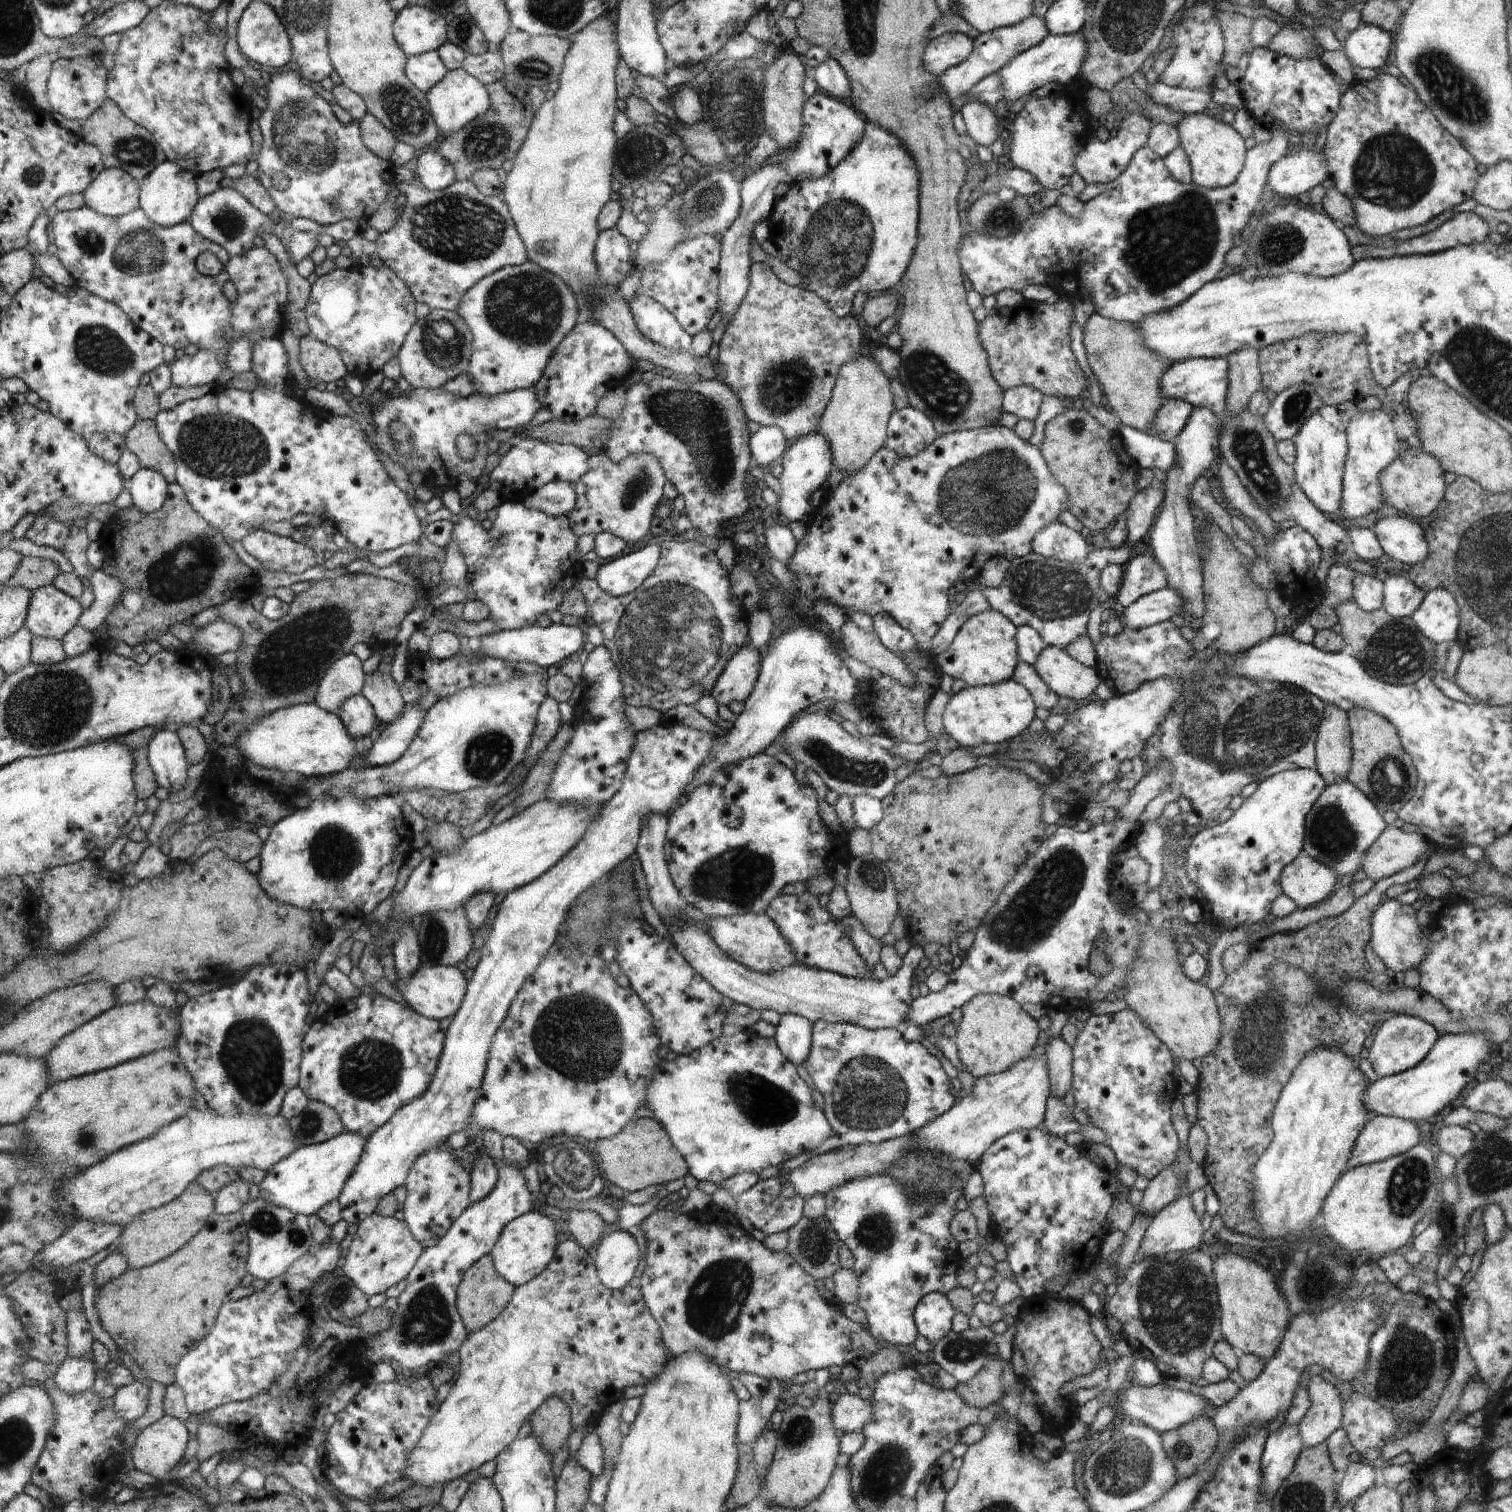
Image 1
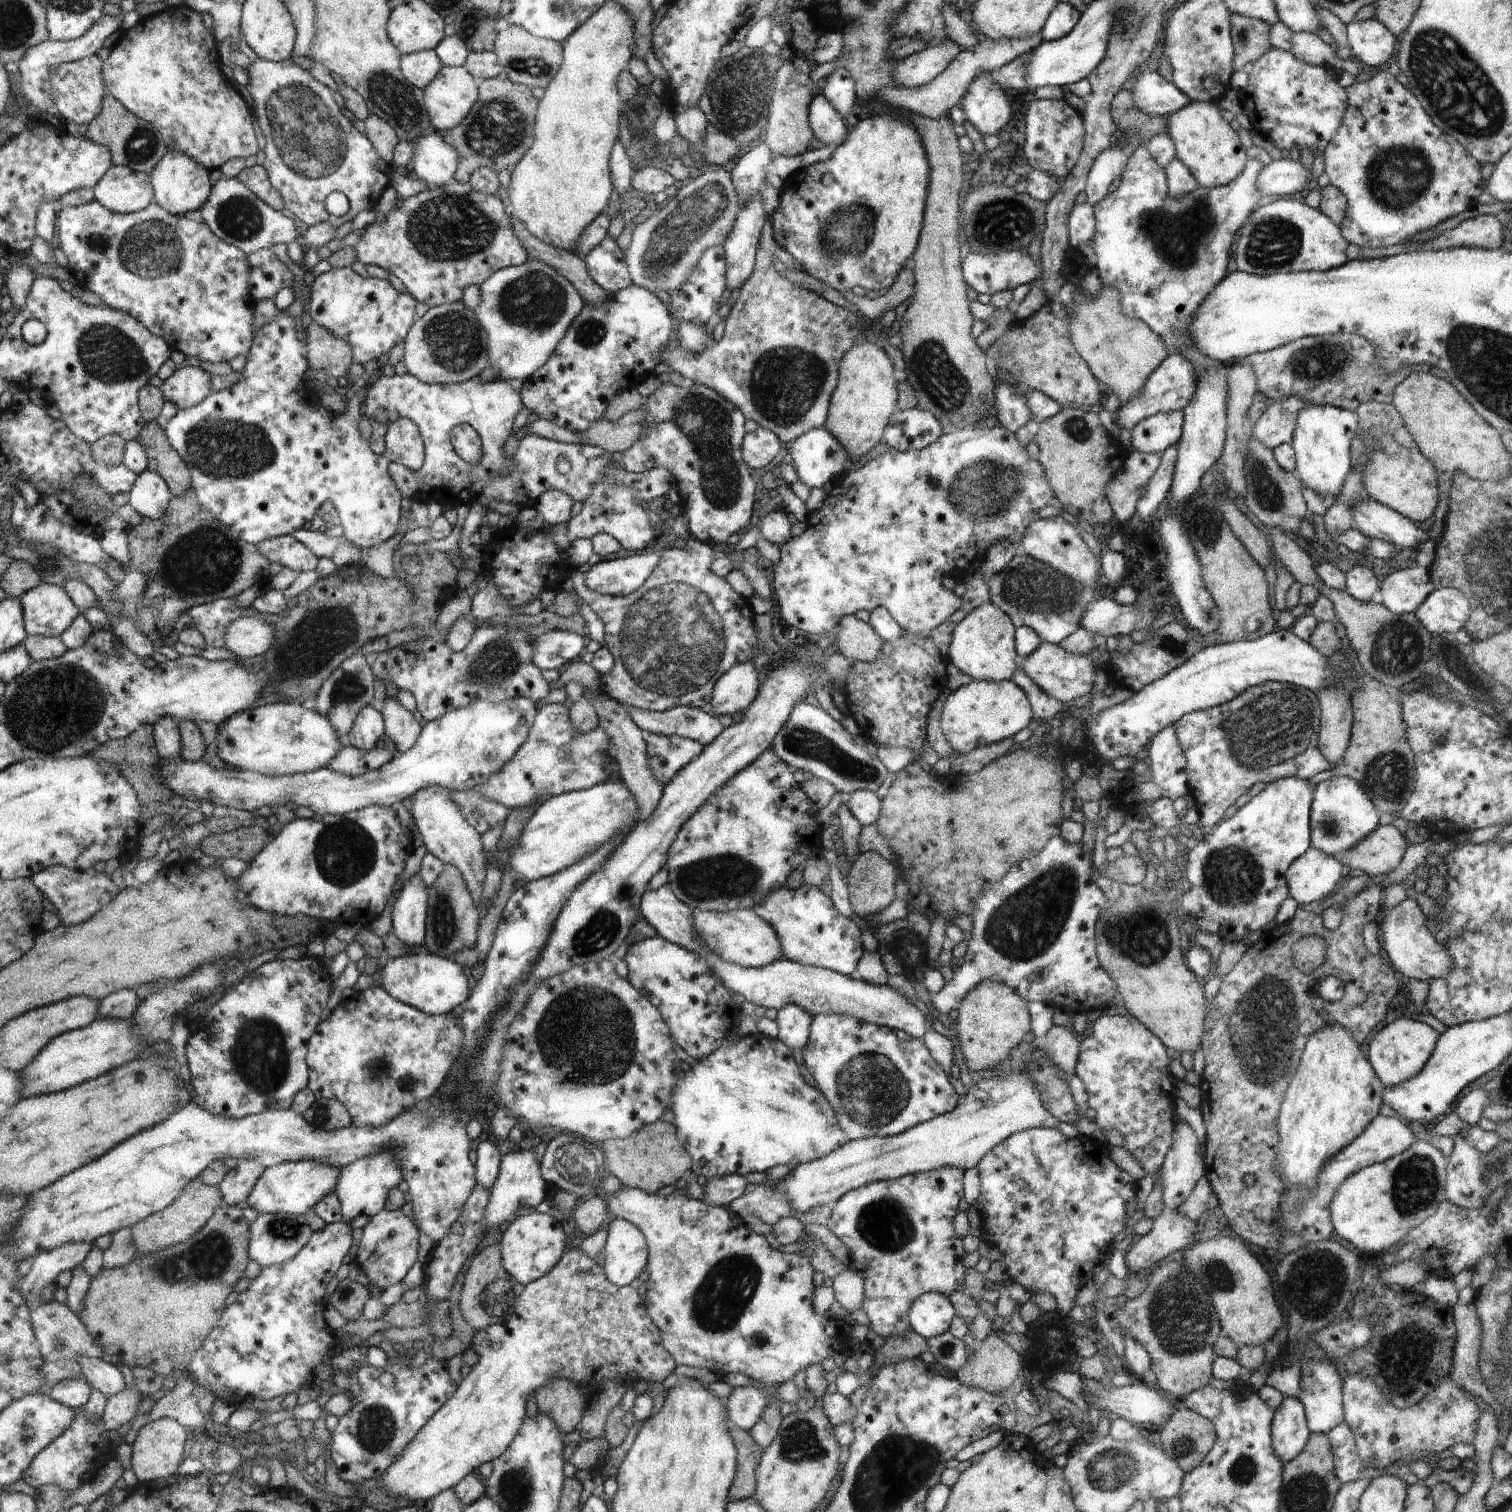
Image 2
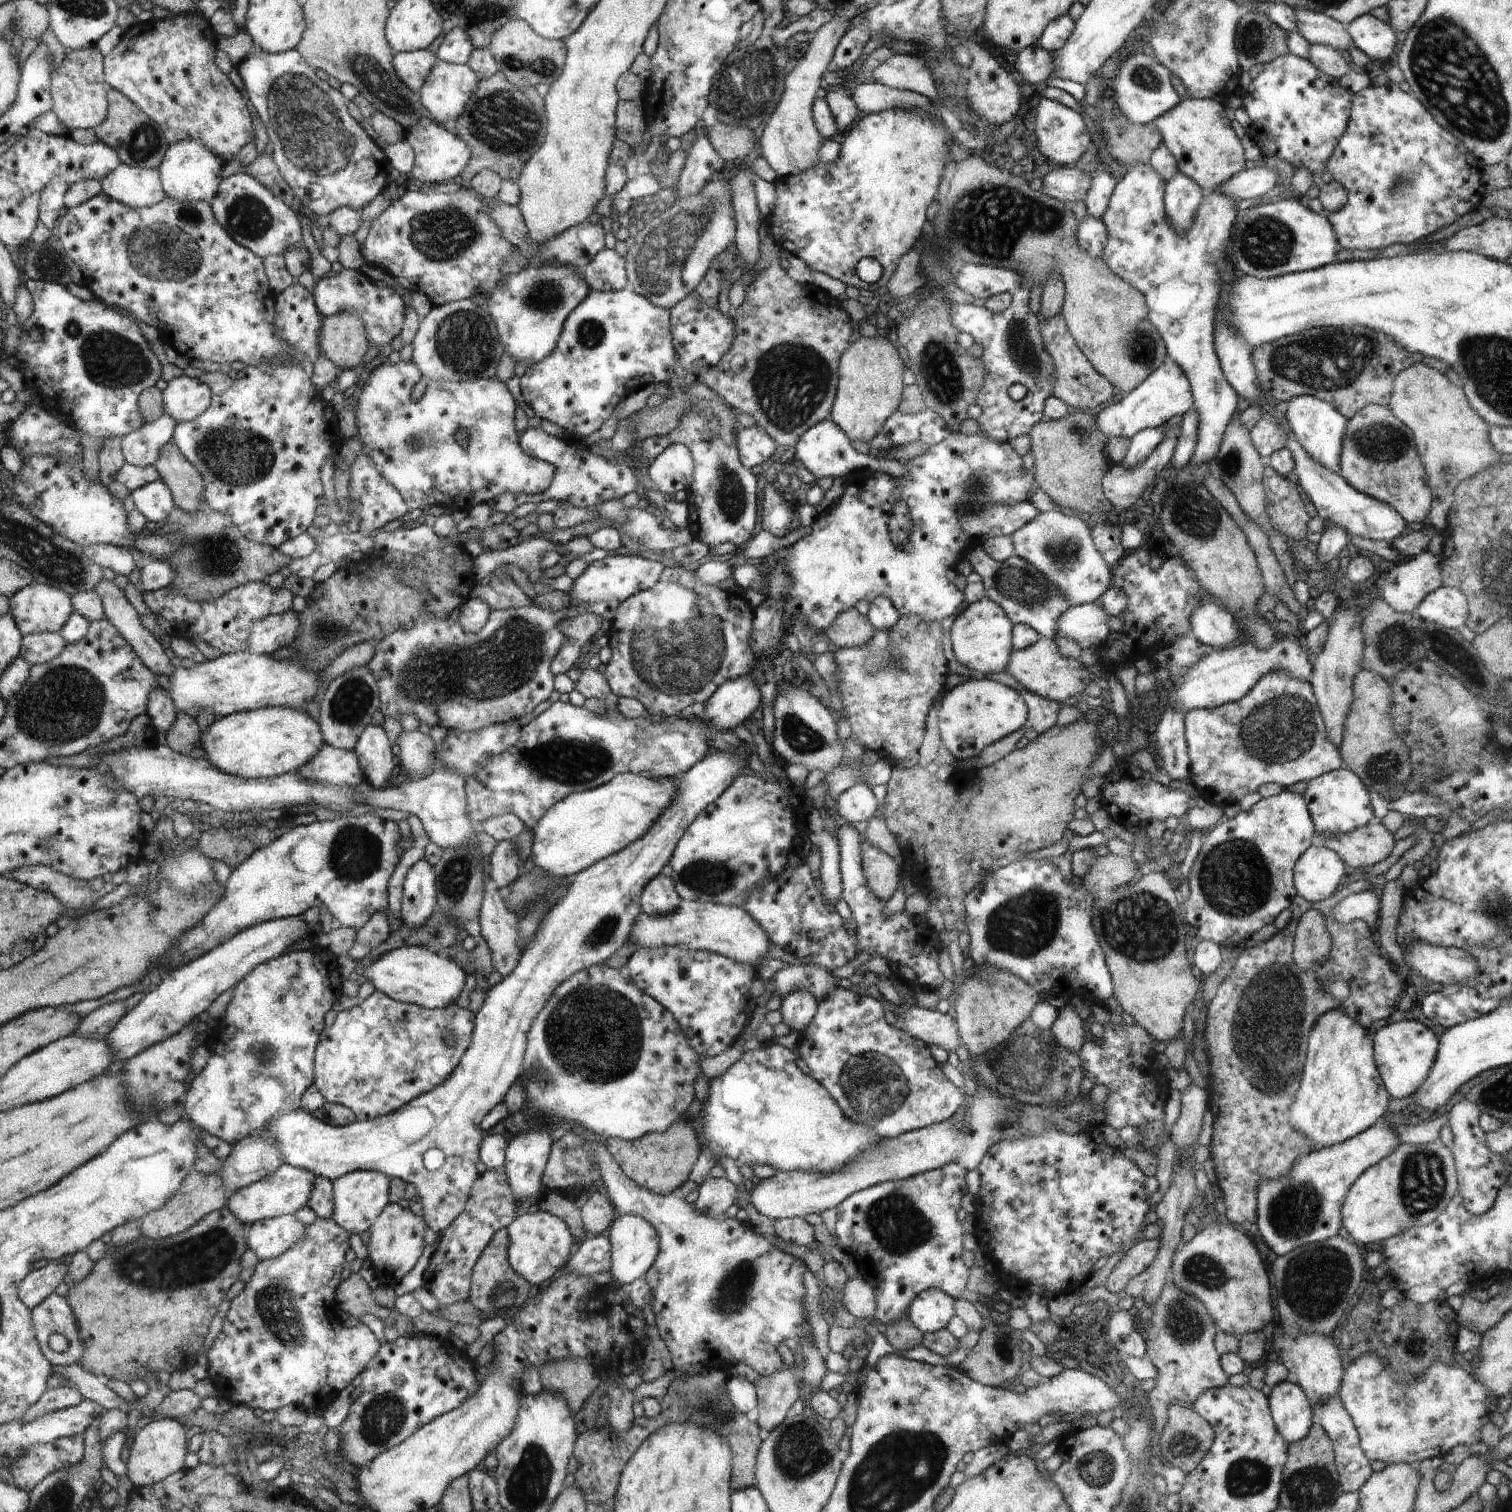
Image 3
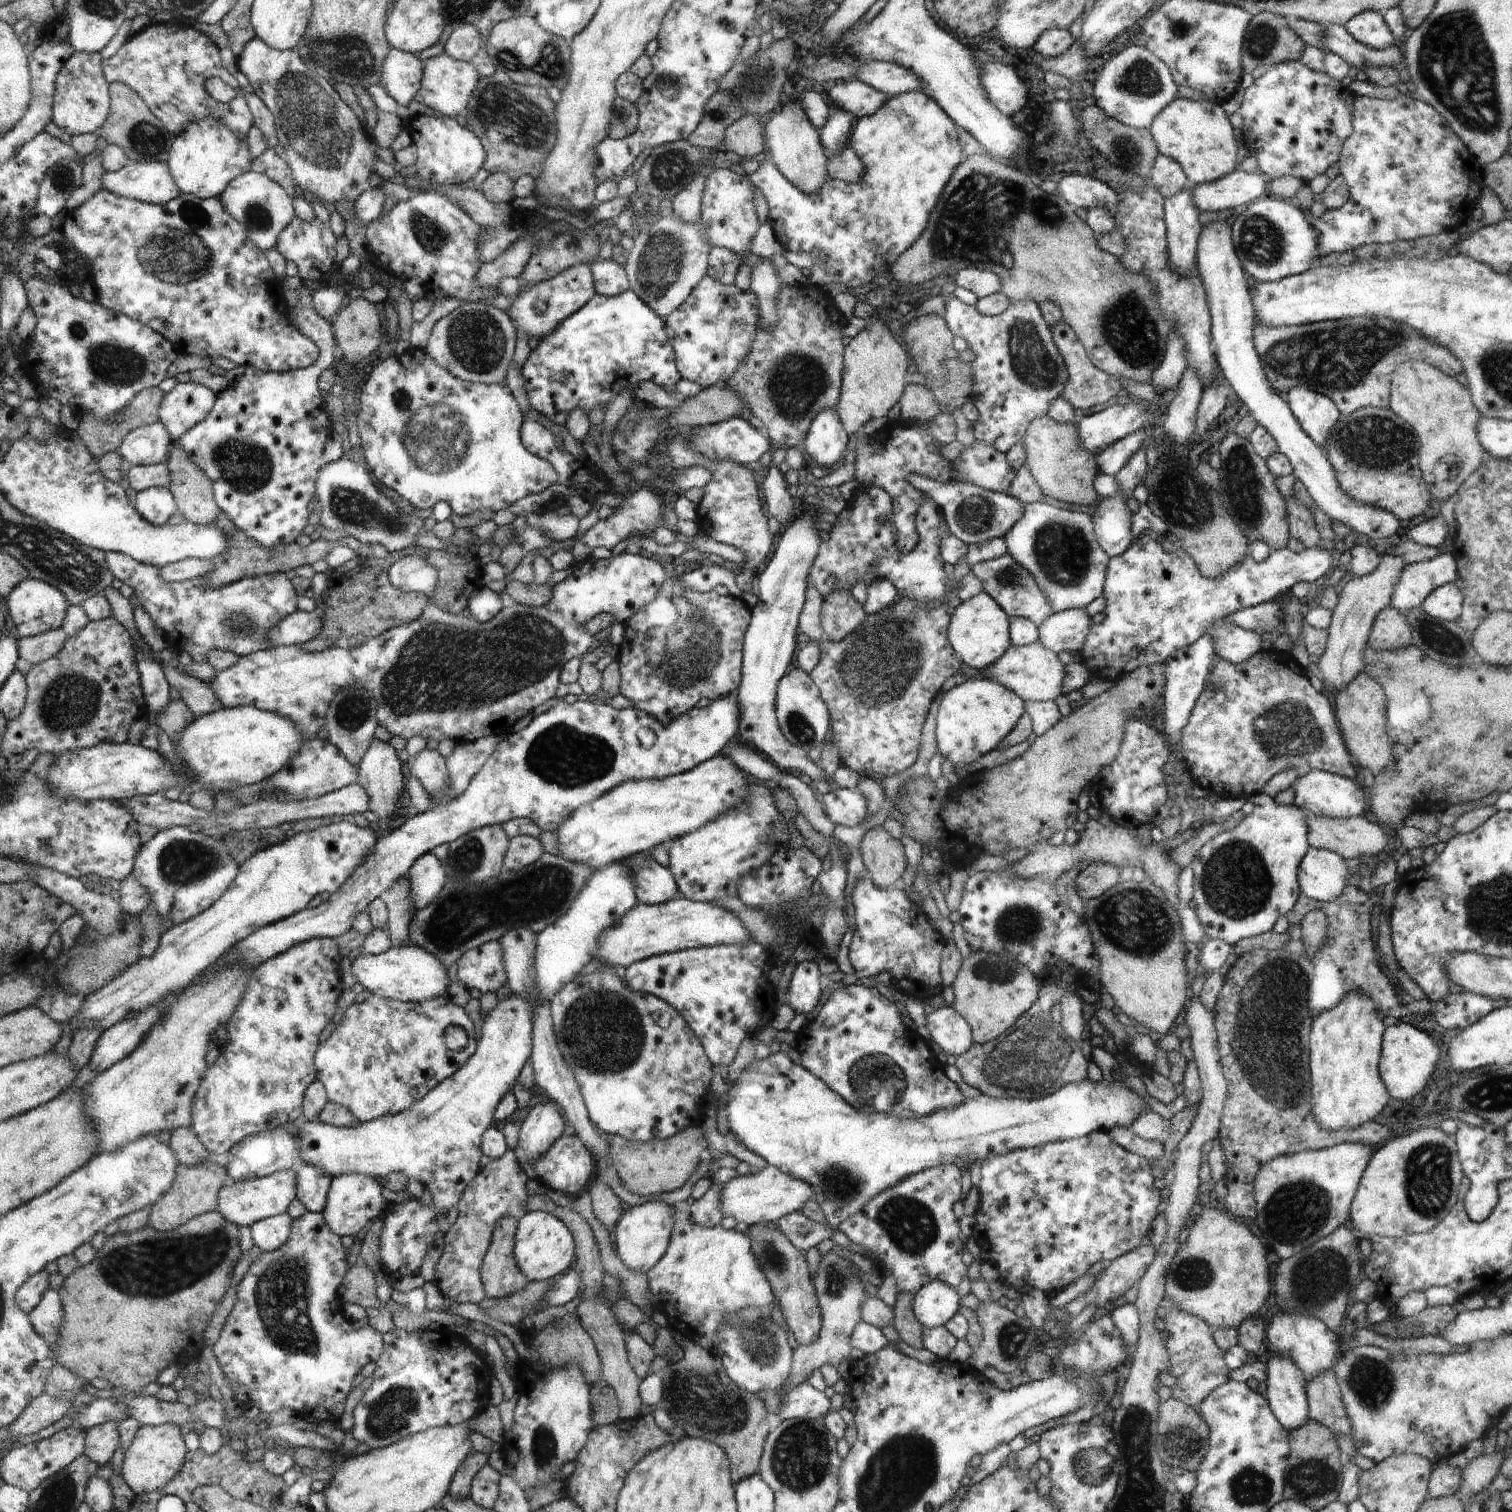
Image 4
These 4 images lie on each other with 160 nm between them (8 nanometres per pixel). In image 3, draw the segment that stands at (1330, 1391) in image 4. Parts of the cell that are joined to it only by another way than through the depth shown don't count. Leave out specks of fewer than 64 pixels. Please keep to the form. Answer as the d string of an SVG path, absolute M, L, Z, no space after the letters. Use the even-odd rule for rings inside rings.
M1334 1395L1323 1403L1318 1402L1311 1406L1314 1417L1320 1419L1319 1425L1333 1442L1335 1450L1335 1465L1338 1471L1340 1486L1344 1493L1356 1492L1369 1479L1372 1474L1370 1461L1366 1458L1359 1443L1359 1434L1356 1425L1352 1422L1350 1415L1346 1412L1340 1399L1340 1395Z

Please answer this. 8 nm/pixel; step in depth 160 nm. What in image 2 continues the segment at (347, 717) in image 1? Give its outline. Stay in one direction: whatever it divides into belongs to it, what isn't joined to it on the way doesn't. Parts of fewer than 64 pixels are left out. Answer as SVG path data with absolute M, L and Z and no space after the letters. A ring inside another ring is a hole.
M372 704L366 705L360 709L351 731L349 732L349 744L357 749L372 751L376 742L384 736L385 720L382 720L380 712L372 707Z

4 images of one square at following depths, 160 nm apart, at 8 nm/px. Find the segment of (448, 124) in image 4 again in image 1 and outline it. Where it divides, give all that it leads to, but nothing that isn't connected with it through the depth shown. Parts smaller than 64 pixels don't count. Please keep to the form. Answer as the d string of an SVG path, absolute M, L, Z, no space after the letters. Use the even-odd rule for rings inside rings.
M435 145L418 151L416 173L424 187L431 191L450 187L458 180L455 168L440 154Z

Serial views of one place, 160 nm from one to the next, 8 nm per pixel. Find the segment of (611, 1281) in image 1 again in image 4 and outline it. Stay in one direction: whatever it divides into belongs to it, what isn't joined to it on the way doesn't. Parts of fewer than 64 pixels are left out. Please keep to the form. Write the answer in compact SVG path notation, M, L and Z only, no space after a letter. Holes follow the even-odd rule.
M650 1200L641 1205L625 1207L611 1232L616 1252L626 1268L638 1274L647 1273L663 1258L670 1246L675 1226L674 1207L662 1200Z

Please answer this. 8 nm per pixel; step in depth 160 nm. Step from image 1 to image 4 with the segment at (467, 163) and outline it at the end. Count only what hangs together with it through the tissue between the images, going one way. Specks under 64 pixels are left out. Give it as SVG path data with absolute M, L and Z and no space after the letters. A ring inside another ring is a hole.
M496 70L492 77L479 77L479 84L460 120L480 136L487 153L484 168L488 172L507 174L513 182L522 175L539 179L548 152L552 152L557 143L556 106L548 98L546 88L512 84L506 74Z

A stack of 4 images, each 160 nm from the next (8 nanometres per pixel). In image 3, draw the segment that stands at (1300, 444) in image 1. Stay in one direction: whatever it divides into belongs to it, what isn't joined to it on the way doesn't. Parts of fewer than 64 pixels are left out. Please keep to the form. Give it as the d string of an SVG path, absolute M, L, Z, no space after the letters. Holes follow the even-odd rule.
M1312 395L1293 397L1283 406L1284 416L1302 448L1322 466L1339 473L1339 456L1342 450L1342 437L1348 422L1329 402Z

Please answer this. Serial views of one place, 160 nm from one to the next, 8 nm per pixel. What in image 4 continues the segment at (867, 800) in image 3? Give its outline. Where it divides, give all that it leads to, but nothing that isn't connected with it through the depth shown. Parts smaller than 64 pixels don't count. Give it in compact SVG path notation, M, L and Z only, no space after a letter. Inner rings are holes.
M840 788L824 793L819 799L834 826L858 827L867 819L868 803L856 790Z

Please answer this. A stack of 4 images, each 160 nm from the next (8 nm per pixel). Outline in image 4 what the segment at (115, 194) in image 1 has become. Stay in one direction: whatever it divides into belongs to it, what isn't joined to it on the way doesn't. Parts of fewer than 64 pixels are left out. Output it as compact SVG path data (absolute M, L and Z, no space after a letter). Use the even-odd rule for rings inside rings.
M132 161L122 170L108 171L103 179L110 192L150 204L168 204L184 194L169 162Z

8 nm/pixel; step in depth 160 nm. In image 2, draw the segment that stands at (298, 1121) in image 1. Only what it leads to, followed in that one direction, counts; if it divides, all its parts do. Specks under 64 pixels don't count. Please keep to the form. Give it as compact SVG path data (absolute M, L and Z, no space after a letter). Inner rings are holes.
M316 1099L302 1116L316 1129L335 1131L353 1122L345 1104L336 1099Z

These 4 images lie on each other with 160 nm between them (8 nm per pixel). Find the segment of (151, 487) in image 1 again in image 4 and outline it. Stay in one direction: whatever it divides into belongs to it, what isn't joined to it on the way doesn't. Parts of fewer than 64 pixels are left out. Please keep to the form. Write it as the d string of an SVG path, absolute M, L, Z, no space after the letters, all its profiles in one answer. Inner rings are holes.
M152 487L139 493L136 507L155 525L168 525L172 515L179 510L175 493L162 487Z

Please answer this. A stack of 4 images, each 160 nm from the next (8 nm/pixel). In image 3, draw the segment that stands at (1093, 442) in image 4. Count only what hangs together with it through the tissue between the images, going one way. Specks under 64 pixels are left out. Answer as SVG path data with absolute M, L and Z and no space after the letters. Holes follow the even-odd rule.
M1167 356L1162 366L1151 372L1134 391L1123 394L1120 402L1106 406L1100 411L1096 415L1095 427L1106 440L1116 437L1131 439L1144 429L1162 427L1172 417L1184 415L1193 404L1189 380L1183 374L1180 365Z

